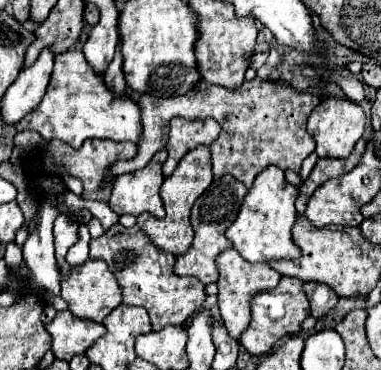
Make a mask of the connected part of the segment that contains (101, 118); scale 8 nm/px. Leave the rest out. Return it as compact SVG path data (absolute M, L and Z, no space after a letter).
M68 50L56 56L52 80L36 110L26 114L16 130L36 130L44 140L58 138L72 148L80 148L88 138L110 138L114 142L140 142L142 122L140 106L128 94L114 94L102 80L102 74L92 70L80 50Z

